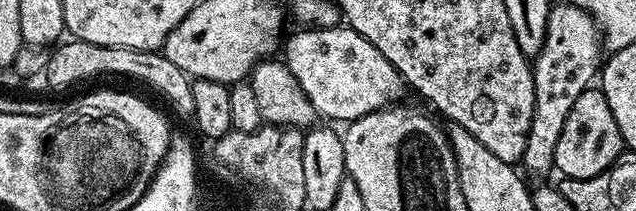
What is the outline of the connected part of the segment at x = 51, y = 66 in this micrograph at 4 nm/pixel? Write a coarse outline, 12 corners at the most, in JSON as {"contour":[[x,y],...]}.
{"contour":[[58,44],[43,74],[53,89],[100,73],[146,81],[192,118],[193,81],[164,52]]}

